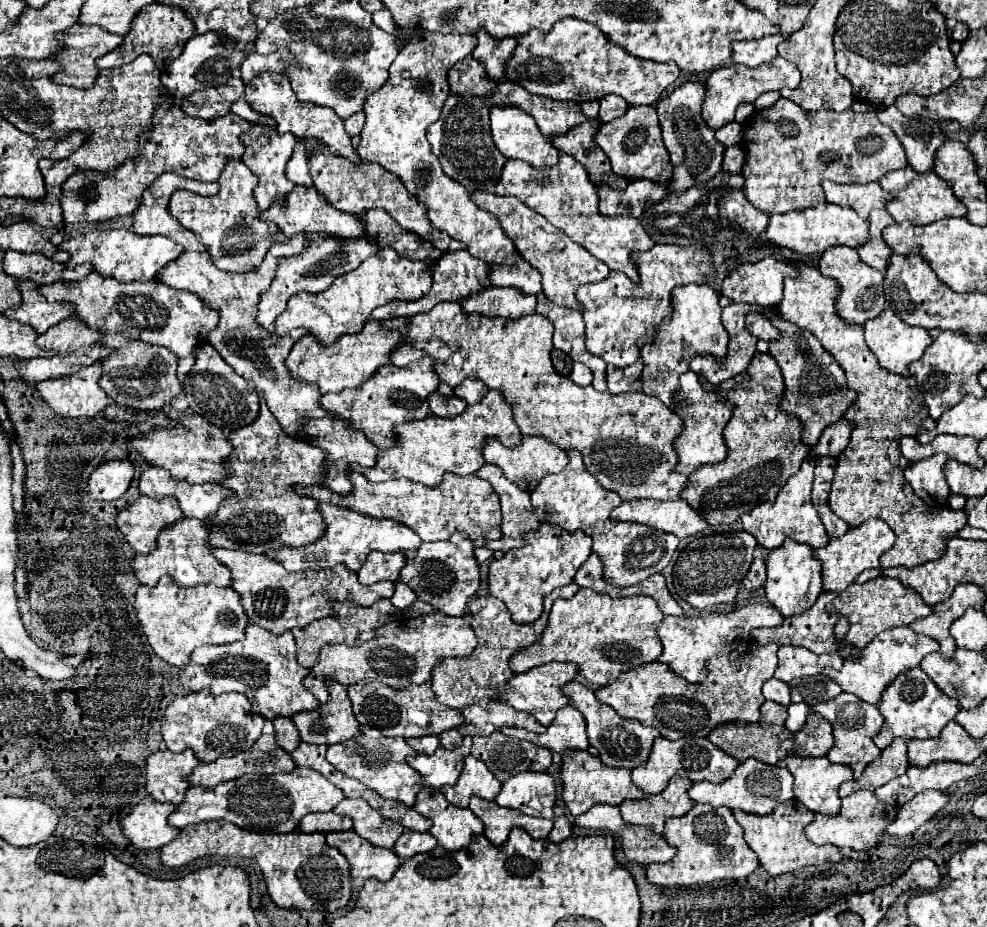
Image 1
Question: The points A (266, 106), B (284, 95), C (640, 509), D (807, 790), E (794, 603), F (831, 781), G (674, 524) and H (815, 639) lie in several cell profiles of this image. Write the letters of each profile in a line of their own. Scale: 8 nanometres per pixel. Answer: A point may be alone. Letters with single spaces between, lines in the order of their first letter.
A B
C G
D F
E
H

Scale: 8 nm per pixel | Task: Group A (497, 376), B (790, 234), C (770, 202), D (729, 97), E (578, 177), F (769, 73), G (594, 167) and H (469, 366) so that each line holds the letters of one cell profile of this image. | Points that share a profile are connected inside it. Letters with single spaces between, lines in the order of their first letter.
A H
B
C
D F
E
G

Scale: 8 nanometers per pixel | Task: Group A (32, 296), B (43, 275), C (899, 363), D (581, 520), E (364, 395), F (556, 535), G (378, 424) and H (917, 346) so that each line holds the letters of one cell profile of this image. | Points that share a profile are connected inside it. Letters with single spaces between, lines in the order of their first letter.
A
B
C H
D
E G
F

